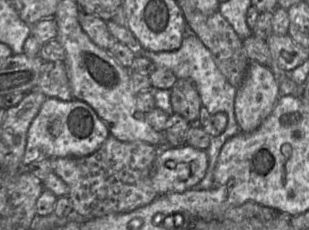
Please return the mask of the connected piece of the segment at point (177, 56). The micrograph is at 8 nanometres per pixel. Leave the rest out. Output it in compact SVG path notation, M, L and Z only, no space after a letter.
M195 33L185 34L181 46L174 51L152 52L147 50L137 51L136 56L143 56L150 59L156 68L170 70L177 79L191 80L200 96L201 104L210 115L224 112L227 116L227 125L224 131L218 136L211 136L208 148L205 150L208 155L208 166L204 177L192 189L209 190L213 187L213 172L223 144L240 129L234 116L234 99L237 88L232 86L216 66L210 51L204 46Z

